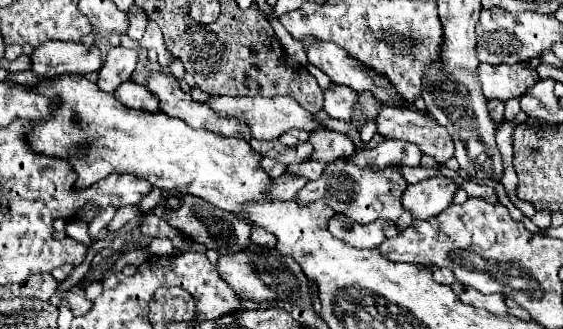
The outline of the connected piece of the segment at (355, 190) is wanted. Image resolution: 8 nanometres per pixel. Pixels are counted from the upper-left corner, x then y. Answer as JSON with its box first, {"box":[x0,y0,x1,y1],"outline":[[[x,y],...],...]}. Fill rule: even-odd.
{"box":[296,159,406,223],"outline":[[[338,159],[336,165],[328,165],[328,169],[320,179],[304,185],[302,191],[298,191],[296,201],[298,203],[324,201],[334,211],[342,211],[344,215],[348,215],[352,221],[358,223],[370,223],[380,217],[388,221],[396,221],[404,211],[400,203],[400,195],[404,193],[404,187],[406,181],[396,167],[388,167],[384,171],[368,171],[368,169],[356,169],[354,163],[346,163]]]}

